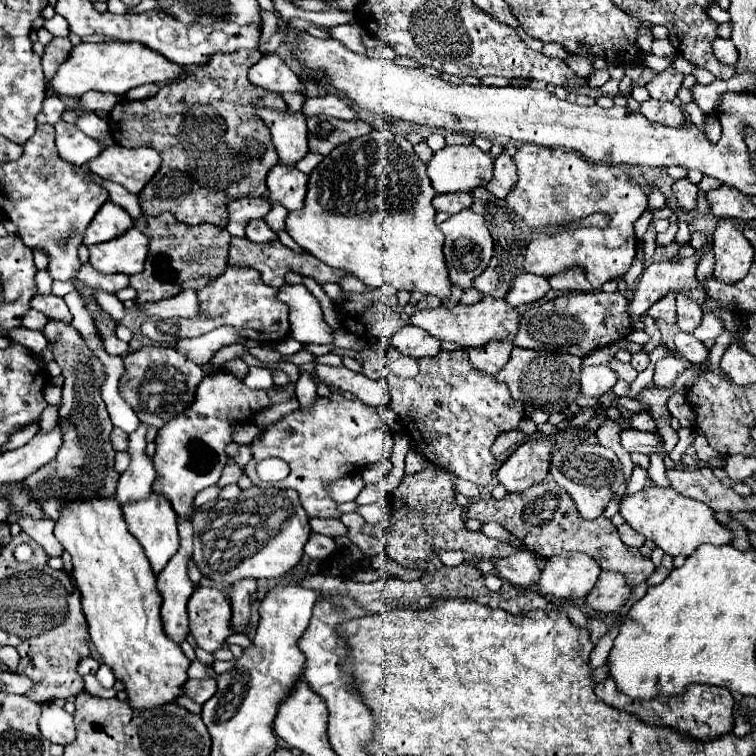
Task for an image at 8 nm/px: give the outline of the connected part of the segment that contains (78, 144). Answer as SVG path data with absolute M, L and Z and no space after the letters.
M60 120L56 124L56 148L60 156L76 166L84 166L92 158L96 158L102 152L102 144L80 132L76 124L68 124Z

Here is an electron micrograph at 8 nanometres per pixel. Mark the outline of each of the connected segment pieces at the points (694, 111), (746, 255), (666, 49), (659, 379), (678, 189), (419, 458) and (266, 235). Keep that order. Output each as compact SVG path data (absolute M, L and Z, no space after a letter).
M688 102L686 104L686 116L692 124L696 124L700 130L704 130L704 120L706 120L706 114L694 104L694 102Z
M718 220L712 236L716 236L716 278L726 284L742 280L752 264L754 248L736 228L736 220Z
M664 38L664 40L654 40L652 44L652 54L656 56L674 56L676 54L676 48L670 46L670 40Z
M674 354L658 360L654 364L654 386L664 390L664 388L672 388L674 380L686 370L684 362L678 360Z
M682 178L682 180L676 180L674 186L674 196L678 198L678 204L686 210L692 210L696 206L696 194L698 194L698 186L692 184L688 178Z
M410 450L406 454L406 474L416 474L416 472L424 470L428 464L430 464L428 458L422 456L422 454L418 454L416 450Z
M250 220L248 228L246 228L246 236L252 242L276 240L276 232L272 232L272 228L268 228L268 224L264 220Z

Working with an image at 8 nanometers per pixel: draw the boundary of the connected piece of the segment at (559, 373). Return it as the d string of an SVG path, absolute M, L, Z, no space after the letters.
M514 348L508 364L496 374L496 380L508 384L514 400L532 404L534 408L554 414L554 412L564 412L568 404L572 404L578 398L580 366L582 366L582 358L572 356L572 354Z

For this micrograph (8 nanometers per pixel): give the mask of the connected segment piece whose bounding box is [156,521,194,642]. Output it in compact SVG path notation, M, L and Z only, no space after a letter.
M189 521L184 524L178 524L178 534L180 534L180 550L172 556L172 560L168 562L168 566L158 574L156 580L156 588L164 600L162 604L162 624L166 634L174 640L180 642L186 638L188 634L188 614L186 614L186 602L194 592L194 584L188 578L188 562L192 558L192 524Z

